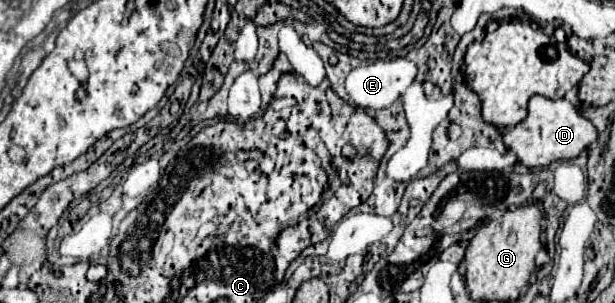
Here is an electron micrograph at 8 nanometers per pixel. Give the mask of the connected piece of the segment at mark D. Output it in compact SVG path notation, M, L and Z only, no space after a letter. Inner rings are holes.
M533 95L529 99L527 117L505 133L503 143L509 151L517 155L517 161L529 169L547 167L559 159L575 159L587 145L597 139L597 129L587 121L575 105L567 99L547 99L543 95Z

